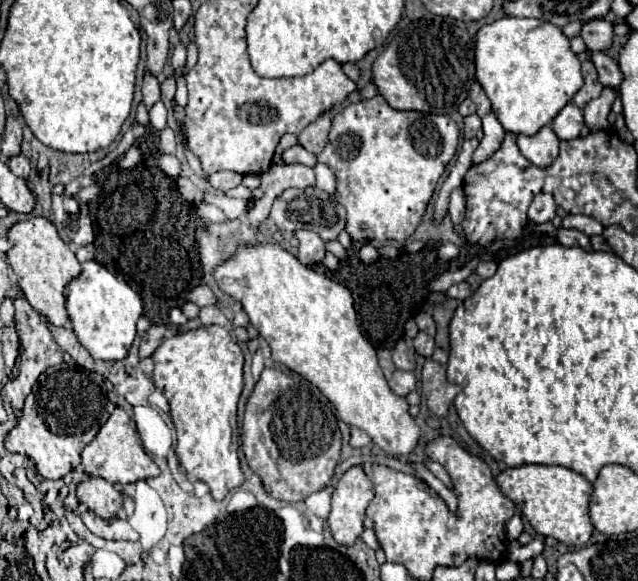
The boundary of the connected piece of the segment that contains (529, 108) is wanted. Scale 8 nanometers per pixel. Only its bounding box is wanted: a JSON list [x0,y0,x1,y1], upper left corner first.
[477,16,583,136]

